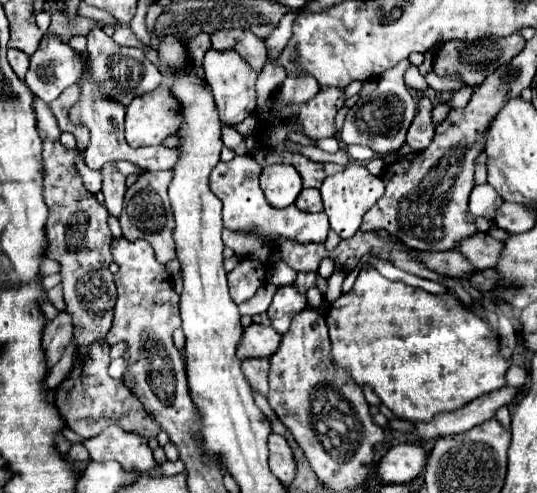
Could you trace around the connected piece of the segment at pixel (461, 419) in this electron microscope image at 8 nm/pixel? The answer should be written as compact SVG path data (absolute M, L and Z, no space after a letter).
M504 386L496 392L490 392L490 394L484 394L476 400L472 400L470 404L466 404L464 408L460 408L456 412L438 414L438 416L434 416L432 422L418 422L416 436L422 440L428 440L428 438L466 432L466 430L482 424L484 420L494 418L496 410L502 406L508 406L516 398L518 392L520 392L520 388Z

